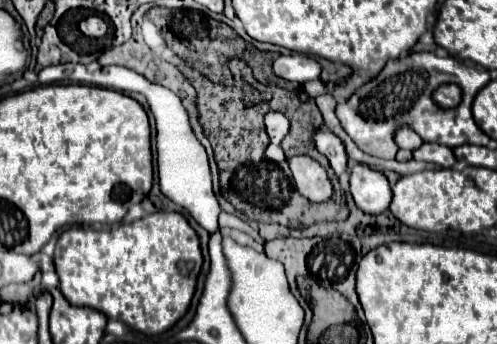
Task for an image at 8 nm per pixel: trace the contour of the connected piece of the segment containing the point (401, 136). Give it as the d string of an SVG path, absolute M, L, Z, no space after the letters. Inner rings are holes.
M404 128L404 130L396 132L396 144L400 148L406 148L406 150L414 152L414 150L418 150L422 146L422 140L420 140L420 136L416 132L410 132L408 128Z

